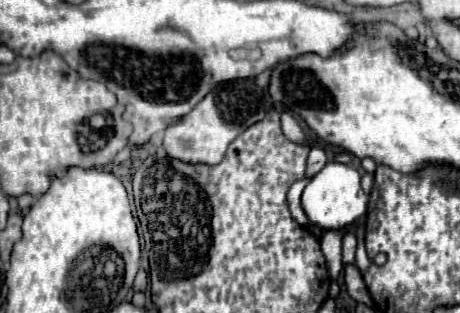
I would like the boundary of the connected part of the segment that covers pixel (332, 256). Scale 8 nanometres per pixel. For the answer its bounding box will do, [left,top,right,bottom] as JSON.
[322,228,352,278]

